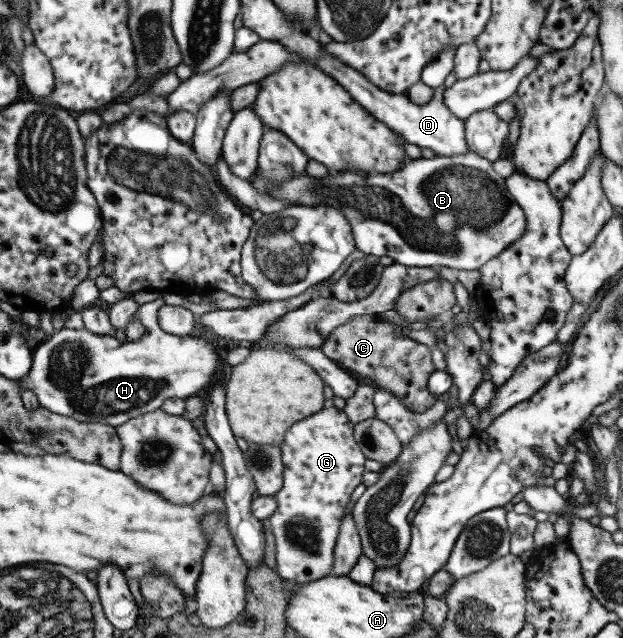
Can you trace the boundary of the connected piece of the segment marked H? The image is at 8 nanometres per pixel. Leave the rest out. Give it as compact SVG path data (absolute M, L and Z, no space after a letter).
M157 295L155 297L150 297L145 303L139 305L138 311L136 311L136 316L138 320L144 326L144 335L136 341L124 340L120 341L113 334L108 335L96 335L91 331L88 331L86 328L82 329L70 329L62 328L61 330L54 332L49 338L43 338L39 344L34 346L33 349L33 364L31 365L30 371L27 373L27 376L24 379L17 380L19 383L19 390L22 392L30 391L34 392L40 405L43 408L49 409L58 415L65 415L66 417L71 417L76 421L83 421L84 423L100 423L106 425L113 425L115 428L123 423L126 423L129 419L133 417L138 417L143 413L150 413L155 409L158 409L164 405L164 402L167 399L172 399L173 397L180 398L190 398L193 393L200 391L202 387L210 386L217 378L222 378L224 365L227 364L226 360L222 359L218 354L218 350L214 348L214 345L210 343L209 339L204 337L194 337L194 336L175 336L171 333L166 333L158 325L158 311L165 304L165 300L162 296Z

